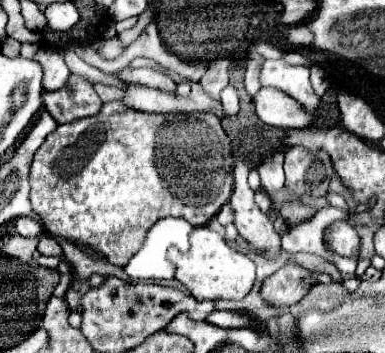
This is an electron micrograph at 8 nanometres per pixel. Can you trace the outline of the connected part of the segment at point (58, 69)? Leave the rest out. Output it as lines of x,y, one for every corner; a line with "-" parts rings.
42,46
35,56
35,60
43,66
45,78
43,78
43,88
45,90
59,90
69,82
69,68
65,66
63,52
53,50
54,48

